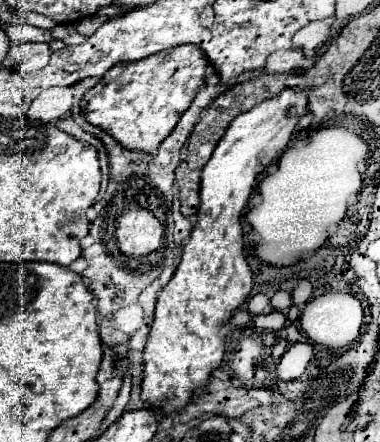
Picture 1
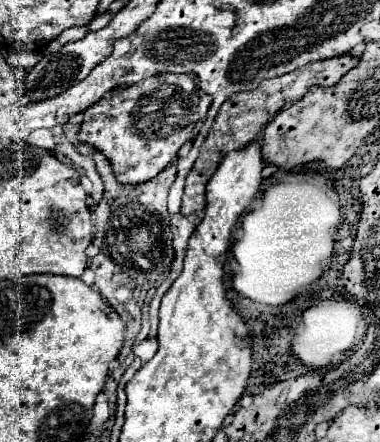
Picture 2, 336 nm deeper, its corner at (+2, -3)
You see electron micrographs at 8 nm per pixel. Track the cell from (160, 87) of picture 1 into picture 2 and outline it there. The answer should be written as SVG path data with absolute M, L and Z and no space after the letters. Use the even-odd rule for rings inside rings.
M156 75L142 83L118 89L84 113L78 141L100 149L112 165L116 179L124 185L138 185L154 179L186 141L194 141L198 123L196 75Z

